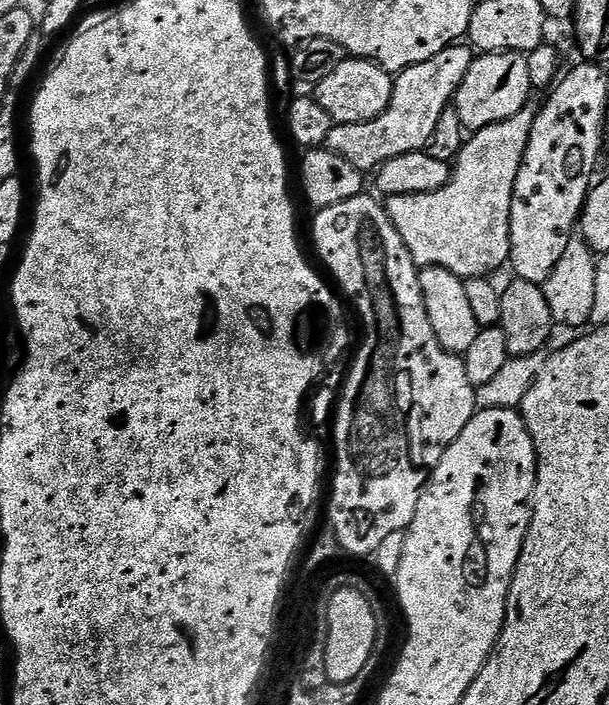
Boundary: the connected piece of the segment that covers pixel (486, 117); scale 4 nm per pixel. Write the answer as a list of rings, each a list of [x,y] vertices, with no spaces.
[[[489,52],[473,59],[462,86],[454,97],[454,111],[468,130],[479,130],[508,120],[528,105],[534,87],[530,78],[530,66],[523,52]]]

